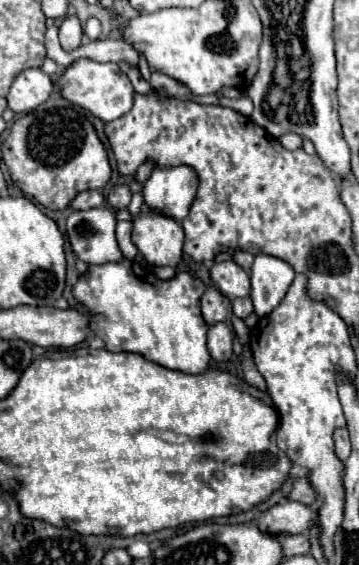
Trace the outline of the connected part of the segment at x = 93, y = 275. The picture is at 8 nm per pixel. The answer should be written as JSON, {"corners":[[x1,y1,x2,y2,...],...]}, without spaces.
{"corners":[[117,222,117,242,123,252,121,264,89,266,89,272,73,286,73,296,87,306,91,330,105,342,109,352,133,352,165,368,181,372,205,372,211,368,211,356,205,344,209,326,201,316,201,296,205,284,189,272,177,272,171,280,159,280,151,270,135,262,137,248,129,234,133,222]]}

